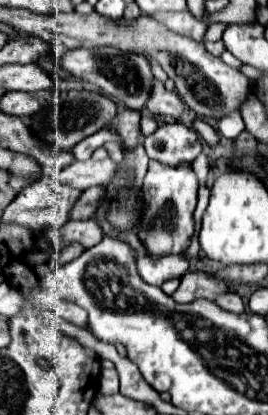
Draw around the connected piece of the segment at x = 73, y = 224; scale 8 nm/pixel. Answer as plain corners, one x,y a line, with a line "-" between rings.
89,218
89,220
69,220
63,228
63,246
65,248
69,242
81,242
85,248
91,248
95,246
97,242
103,240
103,230
99,226
99,222
95,218

